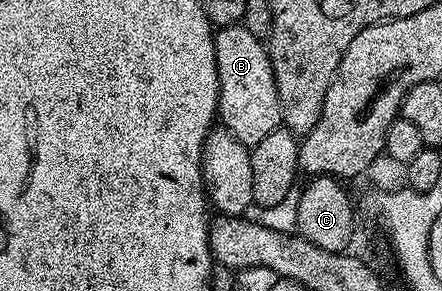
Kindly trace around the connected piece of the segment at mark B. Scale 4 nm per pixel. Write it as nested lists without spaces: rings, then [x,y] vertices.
[[[235,23],[232,27],[221,27],[214,32],[215,37],[215,60],[217,61],[217,81],[219,82],[219,109],[217,112],[218,122],[222,130],[227,131],[241,145],[247,148],[257,146],[269,133],[280,130],[283,122],[281,113],[281,101],[277,97],[277,81],[273,77],[273,65],[267,56],[264,40],[259,39],[249,29],[245,29],[242,23]]]

